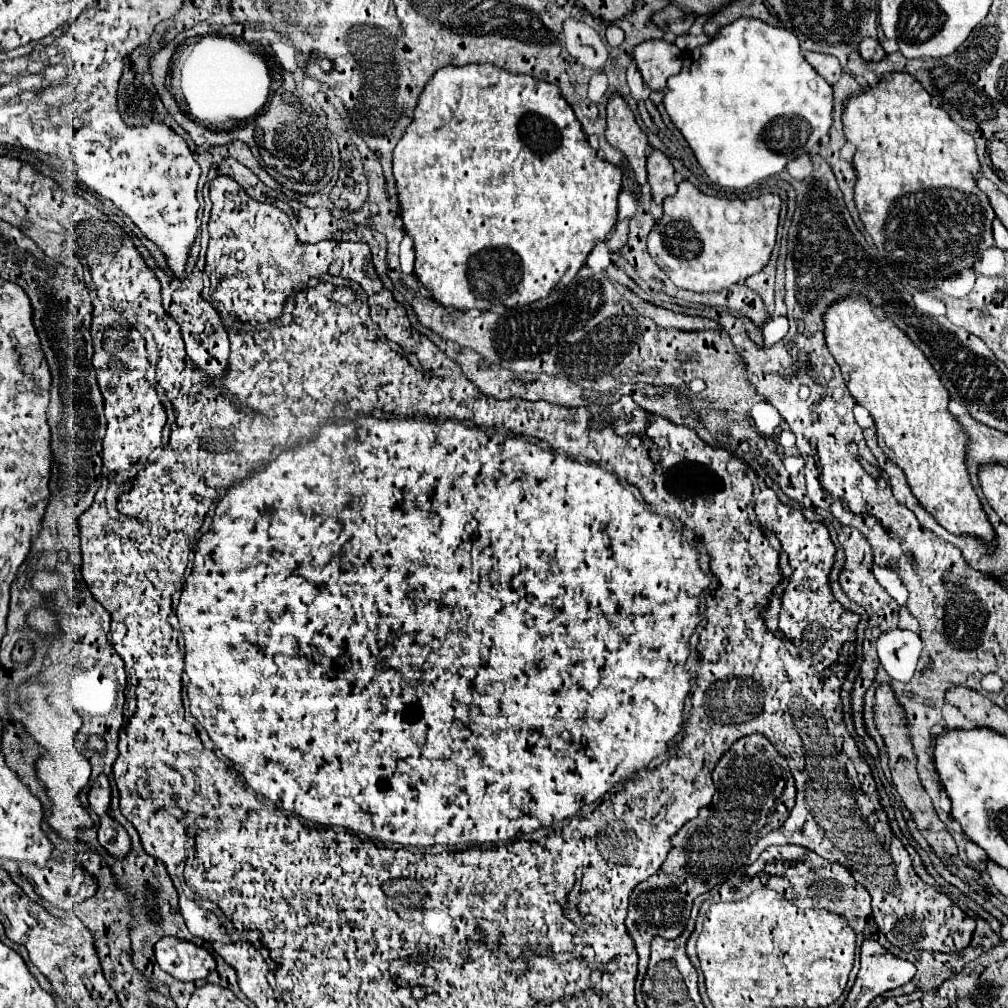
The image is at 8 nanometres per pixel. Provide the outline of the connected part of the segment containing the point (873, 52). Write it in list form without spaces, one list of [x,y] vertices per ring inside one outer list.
[[[863,39],[863,43],[859,45],[859,55],[865,61],[881,61],[885,57],[885,51],[881,49],[877,39]]]

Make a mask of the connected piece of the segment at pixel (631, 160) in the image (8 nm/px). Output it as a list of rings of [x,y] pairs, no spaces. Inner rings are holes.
[[[611,95],[607,103],[607,129],[605,129],[607,143],[619,149],[631,171],[635,173],[635,183],[645,185],[647,183],[647,169],[645,169],[645,159],[647,159],[647,137],[635,123],[633,113],[629,111],[625,99],[619,95]]]

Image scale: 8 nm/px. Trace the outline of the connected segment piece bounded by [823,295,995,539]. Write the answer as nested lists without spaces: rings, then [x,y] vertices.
[[[847,295],[847,299],[837,299],[837,303],[831,303],[823,315],[823,325],[827,347],[835,357],[837,365],[841,367],[851,397],[871,413],[881,451],[903,469],[911,493],[917,497],[919,505],[951,533],[965,533],[965,535],[977,535],[981,539],[993,539],[995,533],[987,521],[979,497],[975,495],[969,483],[965,467],[967,435],[961,431],[955,417],[947,411],[949,393],[941,385],[939,373],[927,361],[923,351],[899,327],[895,327],[893,323],[889,323],[889,319],[885,319],[881,307],[869,303],[863,295]]]

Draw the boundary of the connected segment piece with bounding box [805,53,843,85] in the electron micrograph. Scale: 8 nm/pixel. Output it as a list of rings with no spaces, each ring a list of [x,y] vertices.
[[[805,53],[805,59],[809,61],[809,65],[821,73],[829,85],[835,85],[843,73],[843,67],[837,59],[833,59],[831,55],[823,55],[823,53]]]

